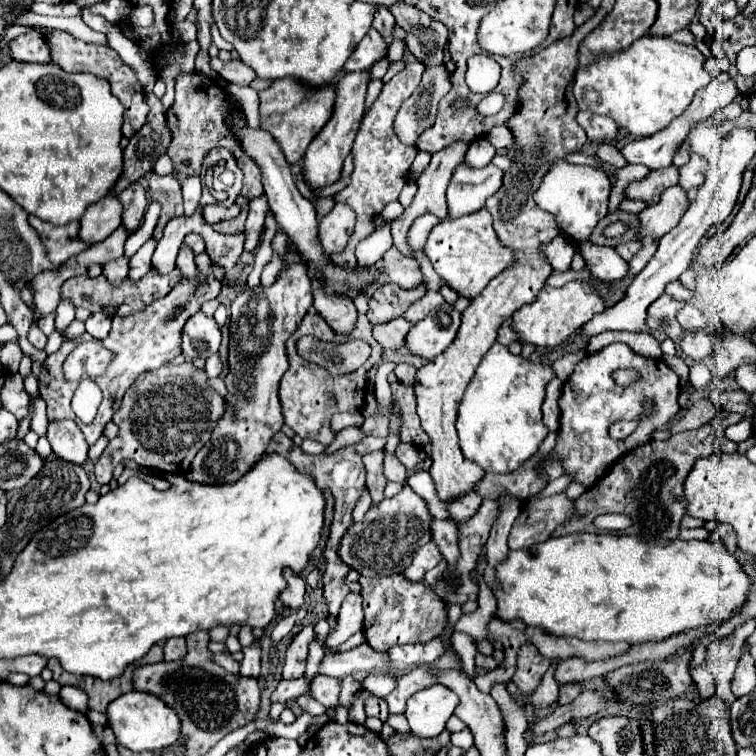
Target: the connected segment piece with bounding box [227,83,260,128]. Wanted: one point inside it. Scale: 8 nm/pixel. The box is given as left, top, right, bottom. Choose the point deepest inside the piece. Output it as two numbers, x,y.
248,97

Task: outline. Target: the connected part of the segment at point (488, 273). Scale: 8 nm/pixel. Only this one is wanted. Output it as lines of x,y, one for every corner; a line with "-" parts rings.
486,208
460,216
456,220
442,220
432,230
424,244
424,254
434,266
436,274
460,296
476,298
476,294
498,276
508,264
512,264
512,252
496,240
496,232
492,228
492,216

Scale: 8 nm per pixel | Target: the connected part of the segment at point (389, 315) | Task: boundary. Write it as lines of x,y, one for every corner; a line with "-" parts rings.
382,284
380,288
374,290
366,316
370,322
376,322
376,324
398,318
398,316
402,316
404,310
408,310
410,304
416,302
416,298
420,298
424,294
426,294
424,286
404,290
396,284

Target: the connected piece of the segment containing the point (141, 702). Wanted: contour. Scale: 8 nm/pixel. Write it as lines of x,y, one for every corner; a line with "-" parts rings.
134,690
116,698
108,706
108,722
120,744
134,752
162,750
180,738
180,718
176,716
176,712
168,708
168,704
160,696
148,692

